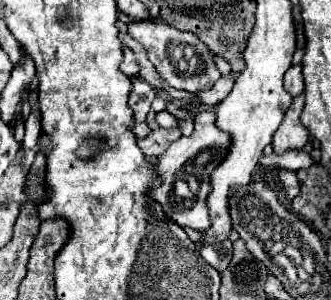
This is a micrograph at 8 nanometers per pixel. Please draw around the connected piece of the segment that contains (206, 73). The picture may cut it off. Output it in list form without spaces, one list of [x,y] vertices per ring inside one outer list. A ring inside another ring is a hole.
[[[162,22],[128,24],[128,32],[132,38],[142,42],[142,46],[146,48],[148,60],[154,64],[158,74],[176,90],[186,90],[186,92],[206,90],[206,88],[212,88],[212,84],[220,78],[220,72],[216,68],[210,48],[202,40],[198,40],[198,36],[194,36],[192,32],[182,32]]]

